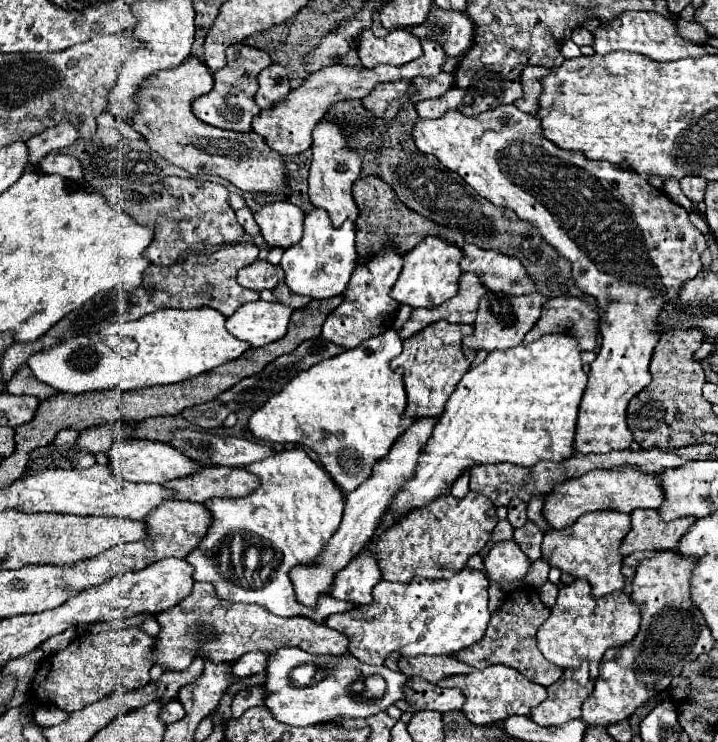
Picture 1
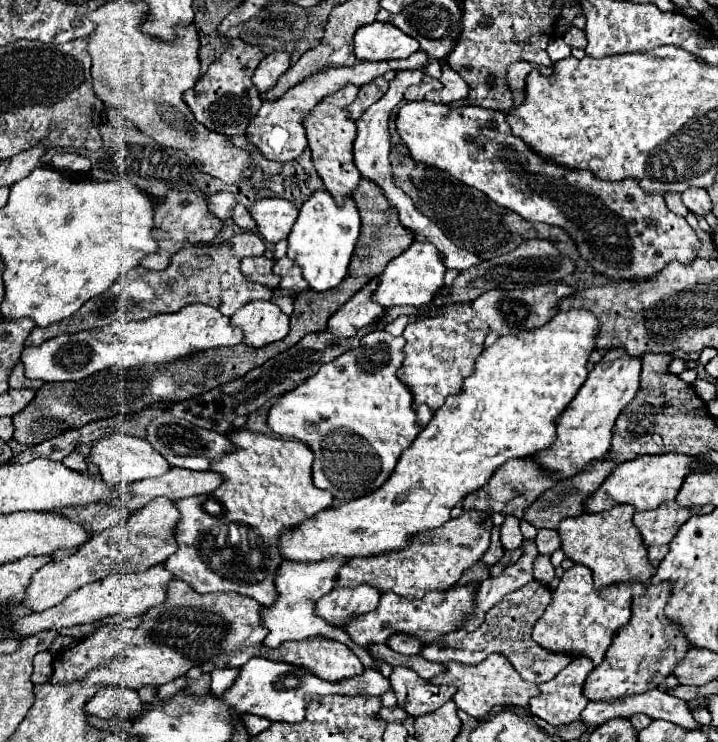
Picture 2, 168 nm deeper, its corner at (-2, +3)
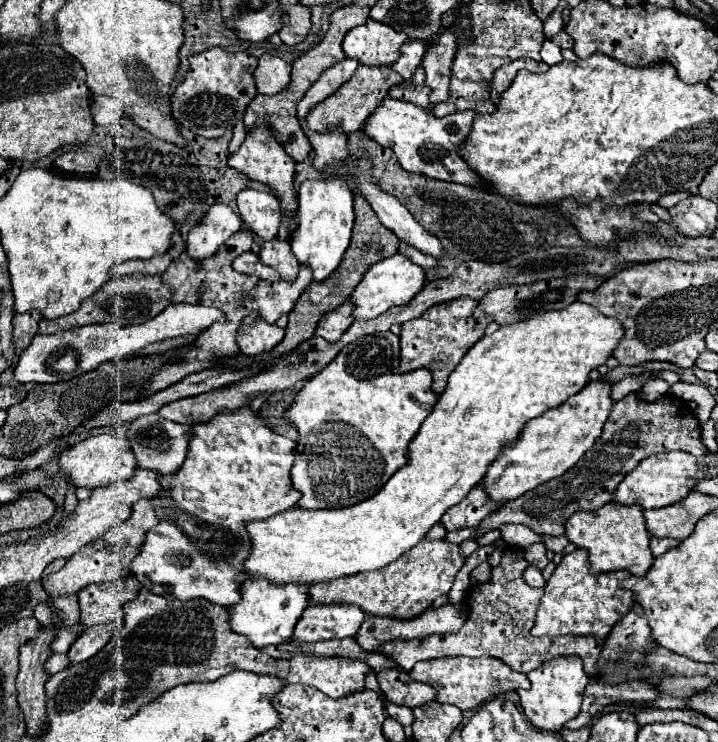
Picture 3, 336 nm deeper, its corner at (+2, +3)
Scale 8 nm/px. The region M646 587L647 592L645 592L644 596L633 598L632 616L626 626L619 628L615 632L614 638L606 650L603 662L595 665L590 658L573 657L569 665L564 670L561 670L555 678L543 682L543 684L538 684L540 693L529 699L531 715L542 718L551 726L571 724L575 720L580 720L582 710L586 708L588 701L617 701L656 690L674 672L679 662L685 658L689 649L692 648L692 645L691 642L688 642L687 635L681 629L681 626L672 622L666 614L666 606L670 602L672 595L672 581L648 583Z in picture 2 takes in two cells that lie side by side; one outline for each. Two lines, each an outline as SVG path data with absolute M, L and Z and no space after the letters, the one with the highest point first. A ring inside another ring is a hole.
M672 581L648 583L646 587L644 596L633 598L632 616L626 626L615 632L603 662L596 665L587 677L583 695L588 701L617 701L658 689L692 648L681 626L666 614Z
M573 657L569 665L564 670L561 670L555 678L548 680L548 682L543 682L543 684L538 684L540 693L529 699L531 715L542 718L551 726L563 726L571 724L575 720L580 720L582 710L588 704L587 698L583 695L583 687L587 677L595 668L596 665L590 658Z

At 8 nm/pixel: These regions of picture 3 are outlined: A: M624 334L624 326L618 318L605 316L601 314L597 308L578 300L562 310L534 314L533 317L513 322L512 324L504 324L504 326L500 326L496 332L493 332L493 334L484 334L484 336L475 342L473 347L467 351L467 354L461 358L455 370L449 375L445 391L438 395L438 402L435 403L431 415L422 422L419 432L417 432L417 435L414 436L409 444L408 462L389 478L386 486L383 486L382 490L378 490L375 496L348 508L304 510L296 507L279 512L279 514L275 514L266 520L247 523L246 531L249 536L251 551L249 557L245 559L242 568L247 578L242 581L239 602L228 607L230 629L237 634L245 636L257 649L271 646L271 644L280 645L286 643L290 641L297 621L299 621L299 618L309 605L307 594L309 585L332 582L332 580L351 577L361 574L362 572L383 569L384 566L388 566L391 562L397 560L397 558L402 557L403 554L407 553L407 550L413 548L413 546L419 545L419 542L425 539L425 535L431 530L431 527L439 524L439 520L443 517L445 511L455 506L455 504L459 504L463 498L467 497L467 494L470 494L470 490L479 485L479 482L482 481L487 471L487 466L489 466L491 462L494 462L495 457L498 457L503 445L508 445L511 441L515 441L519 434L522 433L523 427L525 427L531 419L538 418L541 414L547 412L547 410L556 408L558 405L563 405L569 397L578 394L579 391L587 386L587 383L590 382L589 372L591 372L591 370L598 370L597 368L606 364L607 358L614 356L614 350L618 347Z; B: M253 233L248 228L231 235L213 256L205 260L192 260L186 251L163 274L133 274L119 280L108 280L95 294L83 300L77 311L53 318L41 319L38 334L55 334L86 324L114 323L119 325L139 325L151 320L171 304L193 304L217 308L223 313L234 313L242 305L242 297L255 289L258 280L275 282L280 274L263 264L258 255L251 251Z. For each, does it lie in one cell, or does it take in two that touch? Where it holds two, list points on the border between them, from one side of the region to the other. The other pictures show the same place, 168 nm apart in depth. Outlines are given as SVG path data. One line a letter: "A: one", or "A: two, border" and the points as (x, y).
A: two, border (247, 578), (262, 577), (275, 584), (306, 583), (308, 585)
B: two, border (250, 251), (245, 250), (241, 253), (231, 263), (231, 266), (236, 271), (260, 278)

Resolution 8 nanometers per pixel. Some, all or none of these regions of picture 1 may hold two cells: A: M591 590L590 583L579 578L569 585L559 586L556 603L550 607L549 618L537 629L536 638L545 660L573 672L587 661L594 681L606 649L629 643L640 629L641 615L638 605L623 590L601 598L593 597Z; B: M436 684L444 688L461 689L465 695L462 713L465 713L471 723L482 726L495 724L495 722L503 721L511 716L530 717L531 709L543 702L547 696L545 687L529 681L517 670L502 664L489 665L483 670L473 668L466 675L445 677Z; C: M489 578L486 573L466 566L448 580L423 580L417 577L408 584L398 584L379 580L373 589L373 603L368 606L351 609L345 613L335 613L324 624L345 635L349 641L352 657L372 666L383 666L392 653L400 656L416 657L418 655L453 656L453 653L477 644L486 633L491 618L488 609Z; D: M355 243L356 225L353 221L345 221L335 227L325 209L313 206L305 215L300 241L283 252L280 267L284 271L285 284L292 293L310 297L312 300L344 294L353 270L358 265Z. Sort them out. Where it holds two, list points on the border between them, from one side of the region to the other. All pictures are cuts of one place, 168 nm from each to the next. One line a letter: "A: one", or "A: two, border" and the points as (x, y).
A: one
B: one
C: one
D: one

